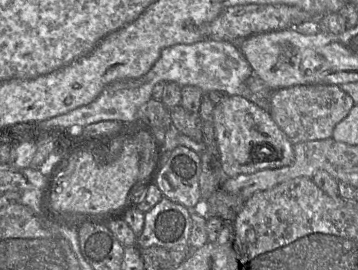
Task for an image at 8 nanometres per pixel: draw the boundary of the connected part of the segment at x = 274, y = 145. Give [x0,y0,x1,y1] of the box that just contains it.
[213,96,294,178]

